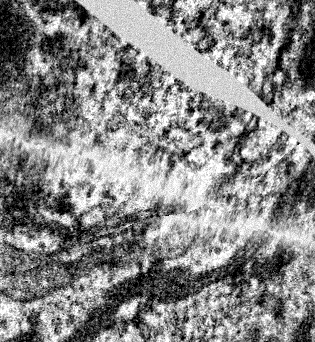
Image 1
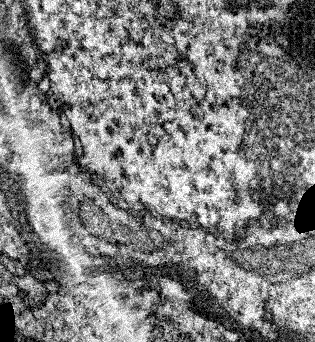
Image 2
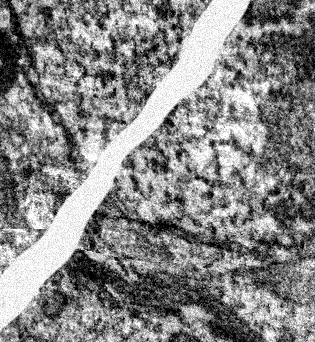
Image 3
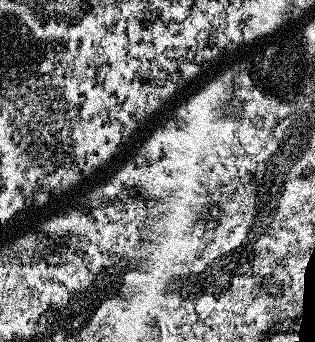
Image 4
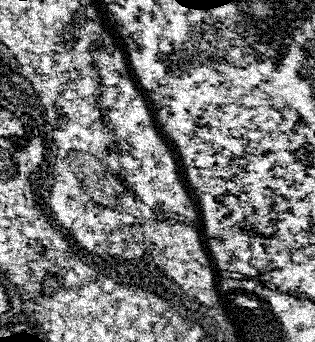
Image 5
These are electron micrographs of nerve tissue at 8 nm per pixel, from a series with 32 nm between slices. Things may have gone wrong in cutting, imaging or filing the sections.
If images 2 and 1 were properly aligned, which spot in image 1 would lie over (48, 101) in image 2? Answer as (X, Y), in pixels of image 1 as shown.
(275, 94)

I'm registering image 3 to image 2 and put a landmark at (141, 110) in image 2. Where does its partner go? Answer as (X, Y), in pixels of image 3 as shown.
(135, 106)

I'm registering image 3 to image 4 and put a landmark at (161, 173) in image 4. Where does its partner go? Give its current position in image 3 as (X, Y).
(143, 205)

